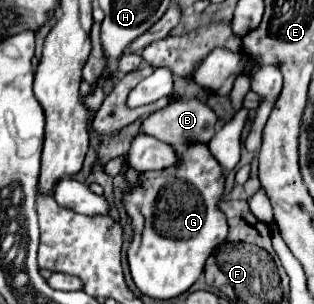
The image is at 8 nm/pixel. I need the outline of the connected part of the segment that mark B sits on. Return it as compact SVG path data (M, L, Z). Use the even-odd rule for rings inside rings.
M196 98L194 100L172 100L166 108L154 112L142 122L142 132L174 146L176 150L182 150L184 146L190 146L194 142L208 144L212 136L216 134L216 120L218 120L216 114L204 102Z

